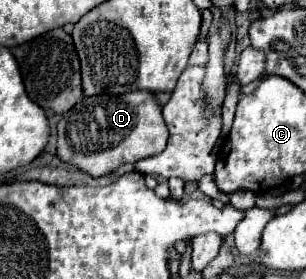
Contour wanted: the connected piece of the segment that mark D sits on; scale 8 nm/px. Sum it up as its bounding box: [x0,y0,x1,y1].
[57,91,169,177]

